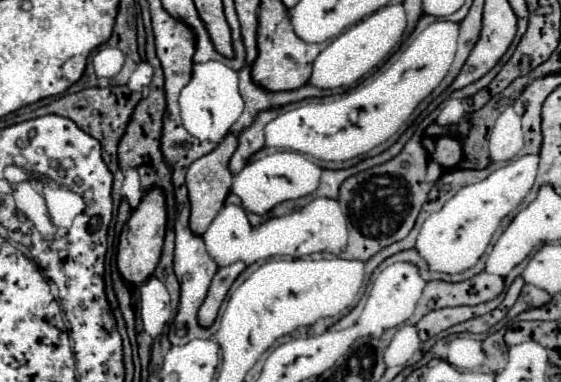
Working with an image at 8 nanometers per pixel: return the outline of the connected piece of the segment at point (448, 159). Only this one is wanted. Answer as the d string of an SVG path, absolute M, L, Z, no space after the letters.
M439 137L435 143L435 153L431 155L431 159L445 169L455 167L461 161L461 157L463 157L461 143L451 137Z

